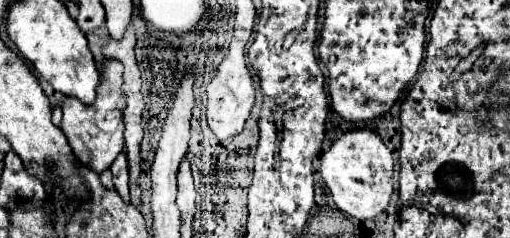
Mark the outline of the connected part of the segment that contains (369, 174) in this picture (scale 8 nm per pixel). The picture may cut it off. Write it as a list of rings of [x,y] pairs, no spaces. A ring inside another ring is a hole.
[[[373,130],[345,132],[321,158],[321,176],[333,194],[335,206],[357,220],[369,220],[387,210],[393,194],[393,172],[393,154]]]

